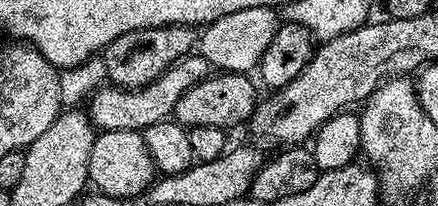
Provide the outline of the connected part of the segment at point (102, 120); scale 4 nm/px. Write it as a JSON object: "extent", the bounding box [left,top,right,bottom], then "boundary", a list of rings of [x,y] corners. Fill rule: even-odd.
{"extent":[86,54,210,133],"boundary":[[[193,54],[182,58],[166,74],[154,78],[141,88],[129,88],[127,90],[115,86],[100,88],[86,104],[88,119],[97,129],[109,132],[110,130],[134,130],[143,133],[146,126],[154,126],[154,122],[167,120],[172,116],[174,106],[178,106],[178,98],[190,90],[190,86],[198,86],[210,74],[208,59],[199,54]],[[92,98],[92,101],[91,101]]]}

